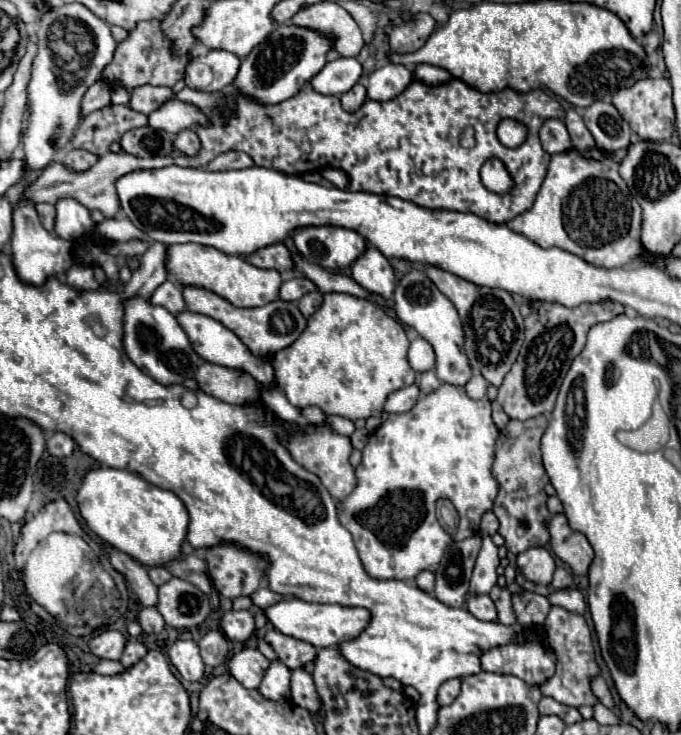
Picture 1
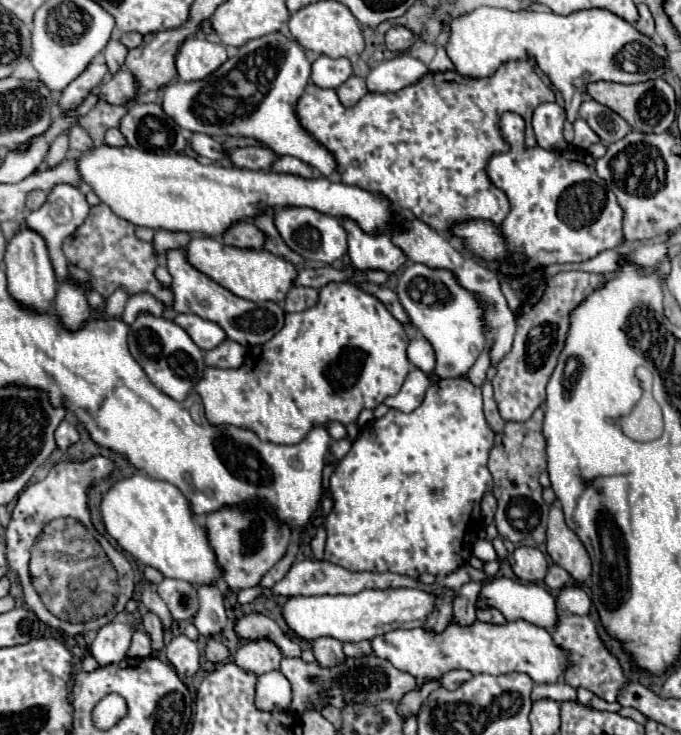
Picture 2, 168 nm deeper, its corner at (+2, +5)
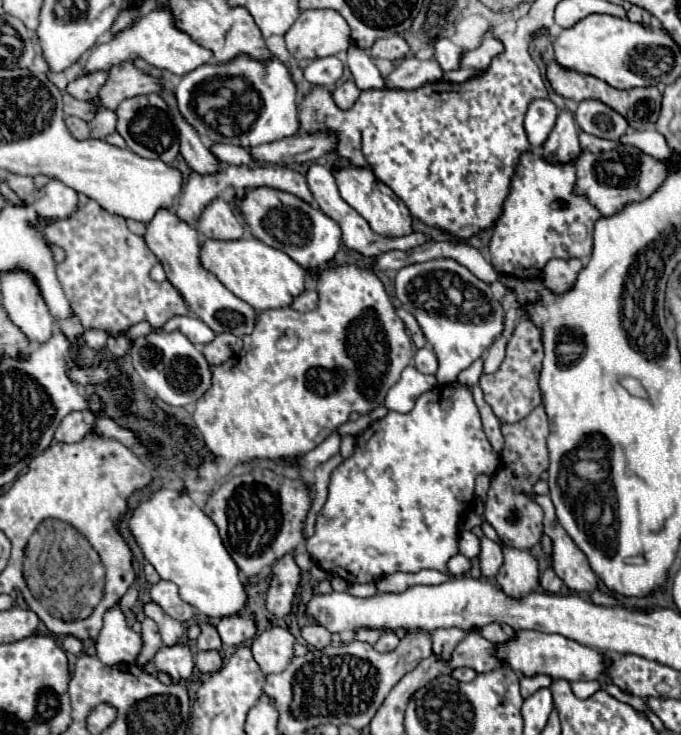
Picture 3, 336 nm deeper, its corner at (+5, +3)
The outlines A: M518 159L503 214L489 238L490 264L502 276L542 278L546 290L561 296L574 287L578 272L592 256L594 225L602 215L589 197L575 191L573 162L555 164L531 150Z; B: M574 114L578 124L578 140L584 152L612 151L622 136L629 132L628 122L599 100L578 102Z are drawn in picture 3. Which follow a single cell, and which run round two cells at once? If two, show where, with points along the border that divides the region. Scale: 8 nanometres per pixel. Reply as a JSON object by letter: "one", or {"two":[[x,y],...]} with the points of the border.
{"A":{"two":[[584,262],[575,256],[571,256],[568,259],[554,257],[544,266],[542,277]]},"B":{"two":[[579,130],[599,137],[618,142]]}}

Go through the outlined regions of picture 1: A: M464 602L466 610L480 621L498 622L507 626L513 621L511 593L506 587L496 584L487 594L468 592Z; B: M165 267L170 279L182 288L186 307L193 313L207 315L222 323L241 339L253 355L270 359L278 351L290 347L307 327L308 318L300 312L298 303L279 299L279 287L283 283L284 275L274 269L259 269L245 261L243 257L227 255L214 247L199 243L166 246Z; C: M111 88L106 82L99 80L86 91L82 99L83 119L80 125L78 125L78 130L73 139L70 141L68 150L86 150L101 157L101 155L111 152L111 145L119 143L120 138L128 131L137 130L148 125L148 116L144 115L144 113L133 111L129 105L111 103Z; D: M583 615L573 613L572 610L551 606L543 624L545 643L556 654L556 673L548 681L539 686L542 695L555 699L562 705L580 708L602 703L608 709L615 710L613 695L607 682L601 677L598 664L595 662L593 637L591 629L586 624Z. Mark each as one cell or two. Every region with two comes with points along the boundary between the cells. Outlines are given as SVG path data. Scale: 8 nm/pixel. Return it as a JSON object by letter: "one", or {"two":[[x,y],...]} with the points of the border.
{"A":{"two":[[487,593],[494,603],[497,621]]},"B":{"two":[[182,288],[184,286],[206,288],[238,307],[261,306],[276,298],[278,299]]},"C":{"two":[[110,103],[92,110],[83,116]]},"D":{"two":[[599,675],[594,675],[589,681],[590,690],[599,701]]}}

